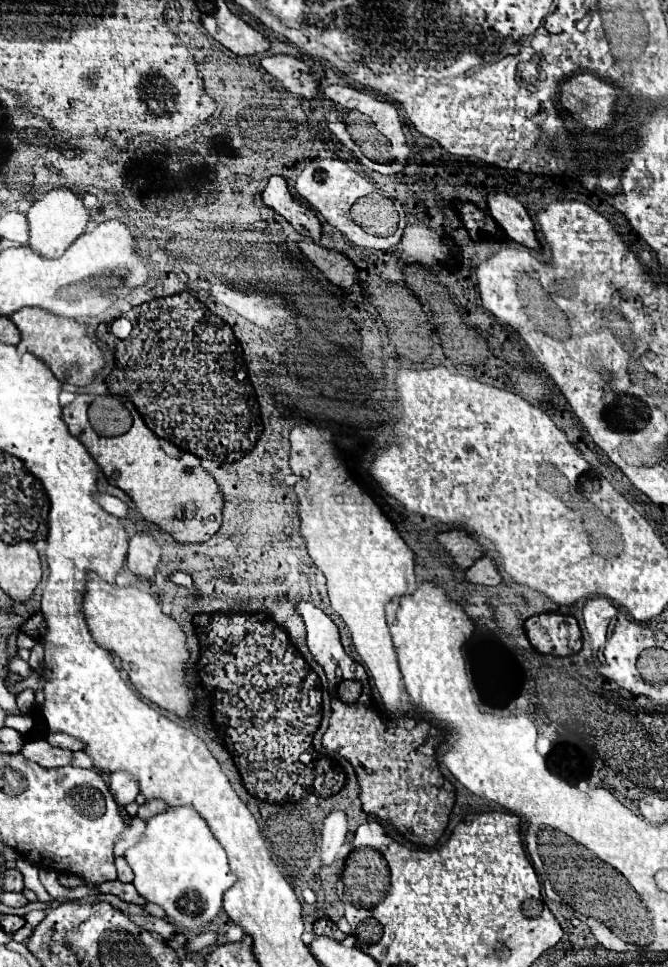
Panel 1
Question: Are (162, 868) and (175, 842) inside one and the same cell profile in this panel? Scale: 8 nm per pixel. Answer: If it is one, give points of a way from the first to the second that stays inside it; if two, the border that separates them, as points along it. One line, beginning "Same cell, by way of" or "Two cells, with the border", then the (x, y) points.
Same cell, by way of (164, 853)

